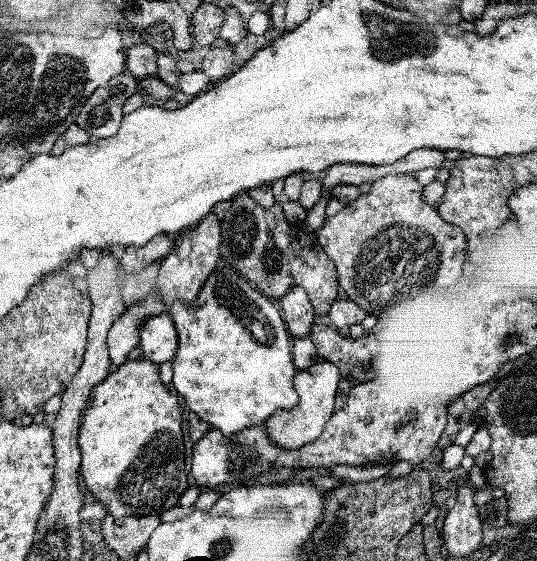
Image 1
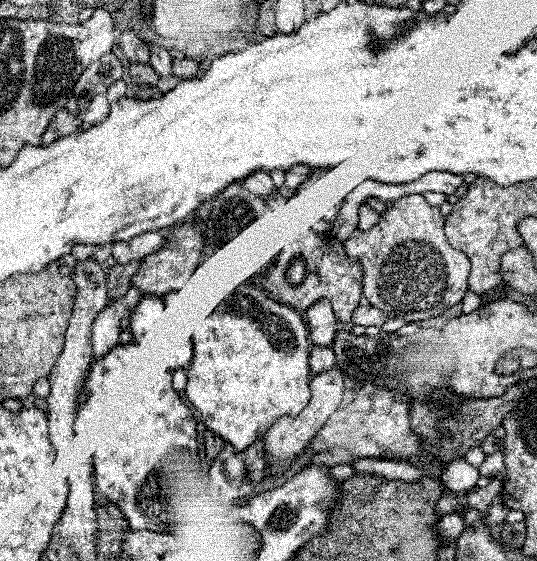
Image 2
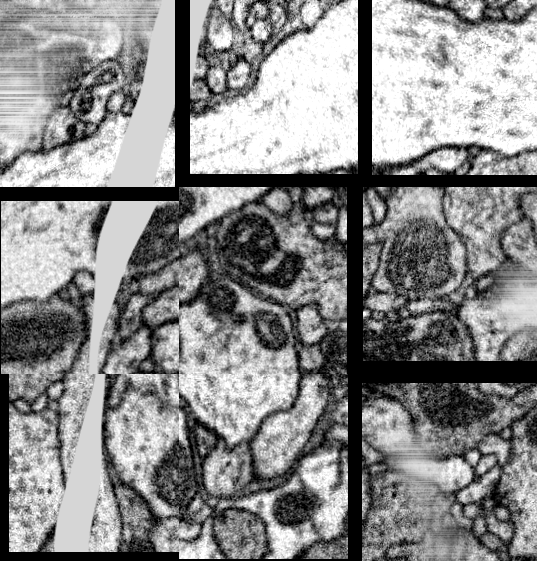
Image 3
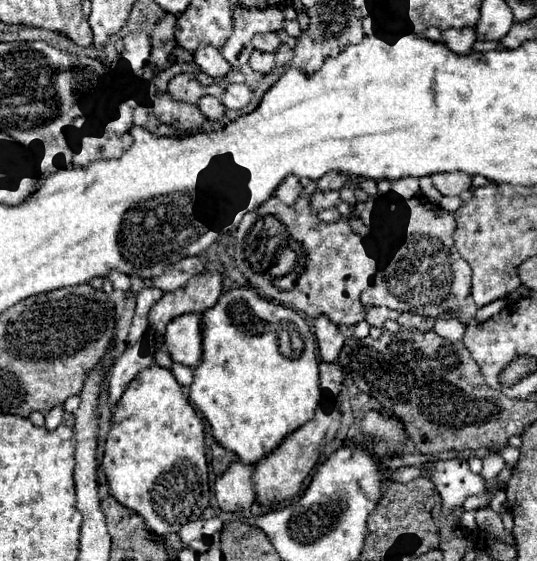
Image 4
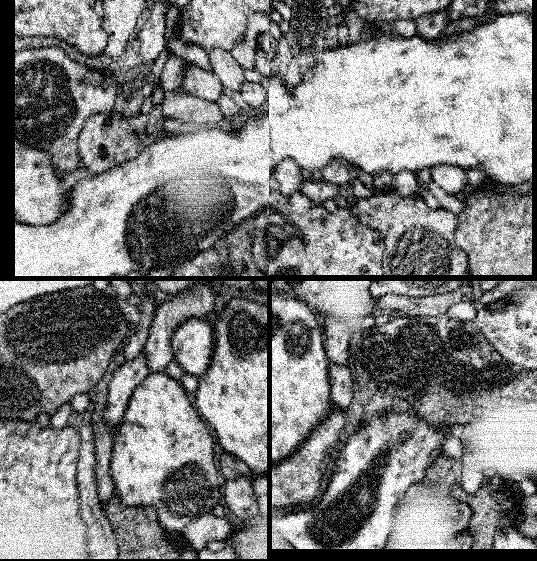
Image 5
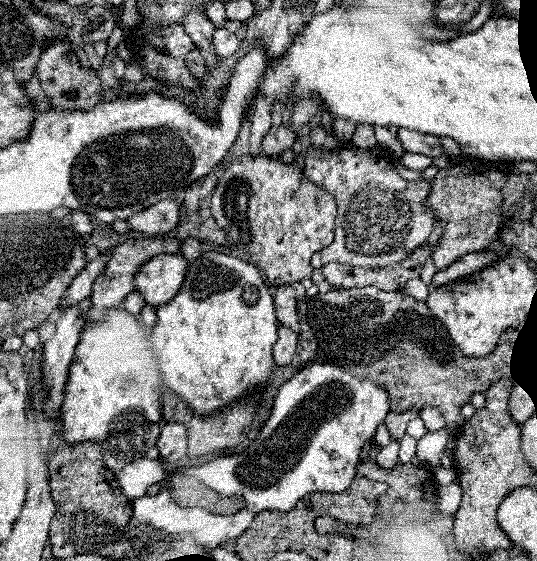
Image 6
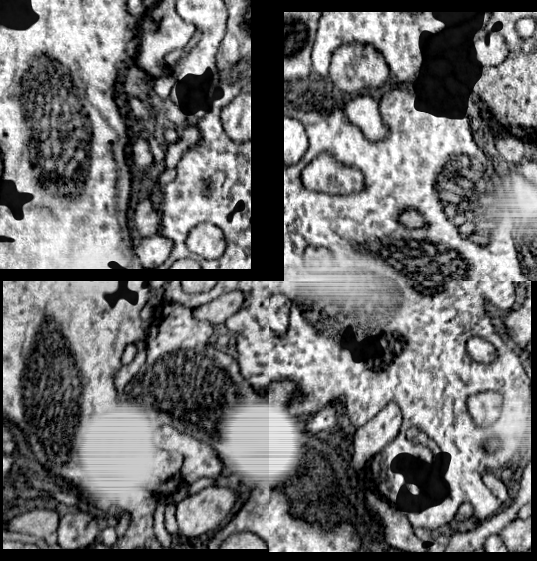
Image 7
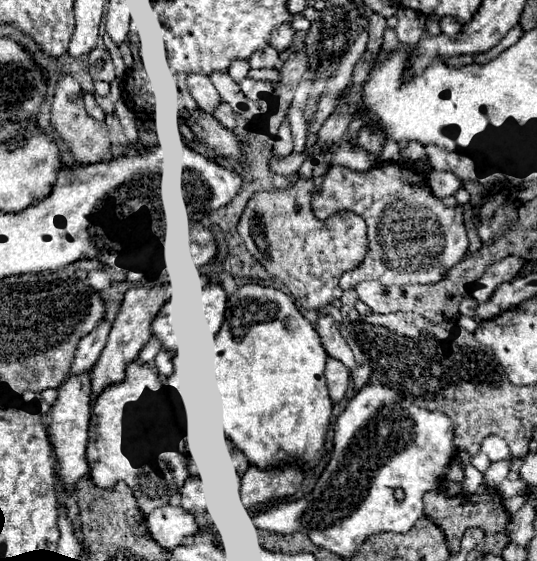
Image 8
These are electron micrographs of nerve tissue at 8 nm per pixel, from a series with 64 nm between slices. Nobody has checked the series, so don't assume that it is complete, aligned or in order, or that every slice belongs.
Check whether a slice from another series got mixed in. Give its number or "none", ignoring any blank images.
7

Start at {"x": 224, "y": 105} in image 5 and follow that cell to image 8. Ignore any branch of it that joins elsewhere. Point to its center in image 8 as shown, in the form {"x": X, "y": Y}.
{"x": 224, "y": 115}

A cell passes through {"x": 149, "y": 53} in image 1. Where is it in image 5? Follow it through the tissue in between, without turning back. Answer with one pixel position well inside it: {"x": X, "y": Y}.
{"x": 197, "y": 83}

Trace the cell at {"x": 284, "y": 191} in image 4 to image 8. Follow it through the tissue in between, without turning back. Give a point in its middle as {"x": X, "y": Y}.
{"x": 283, "y": 147}

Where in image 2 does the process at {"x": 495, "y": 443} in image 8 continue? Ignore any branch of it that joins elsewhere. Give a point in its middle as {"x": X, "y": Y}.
{"x": 495, "y": 463}

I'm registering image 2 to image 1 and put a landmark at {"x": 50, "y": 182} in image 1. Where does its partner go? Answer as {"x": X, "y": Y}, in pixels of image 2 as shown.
{"x": 42, "y": 178}

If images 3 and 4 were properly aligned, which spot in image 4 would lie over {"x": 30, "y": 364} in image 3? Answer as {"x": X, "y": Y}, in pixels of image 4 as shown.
{"x": 54, "y": 356}

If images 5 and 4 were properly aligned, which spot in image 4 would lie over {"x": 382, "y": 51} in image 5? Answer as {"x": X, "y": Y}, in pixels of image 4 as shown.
{"x": 409, "y": 56}

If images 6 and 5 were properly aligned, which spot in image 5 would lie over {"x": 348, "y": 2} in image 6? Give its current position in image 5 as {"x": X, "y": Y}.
{"x": 350, "y": 52}

